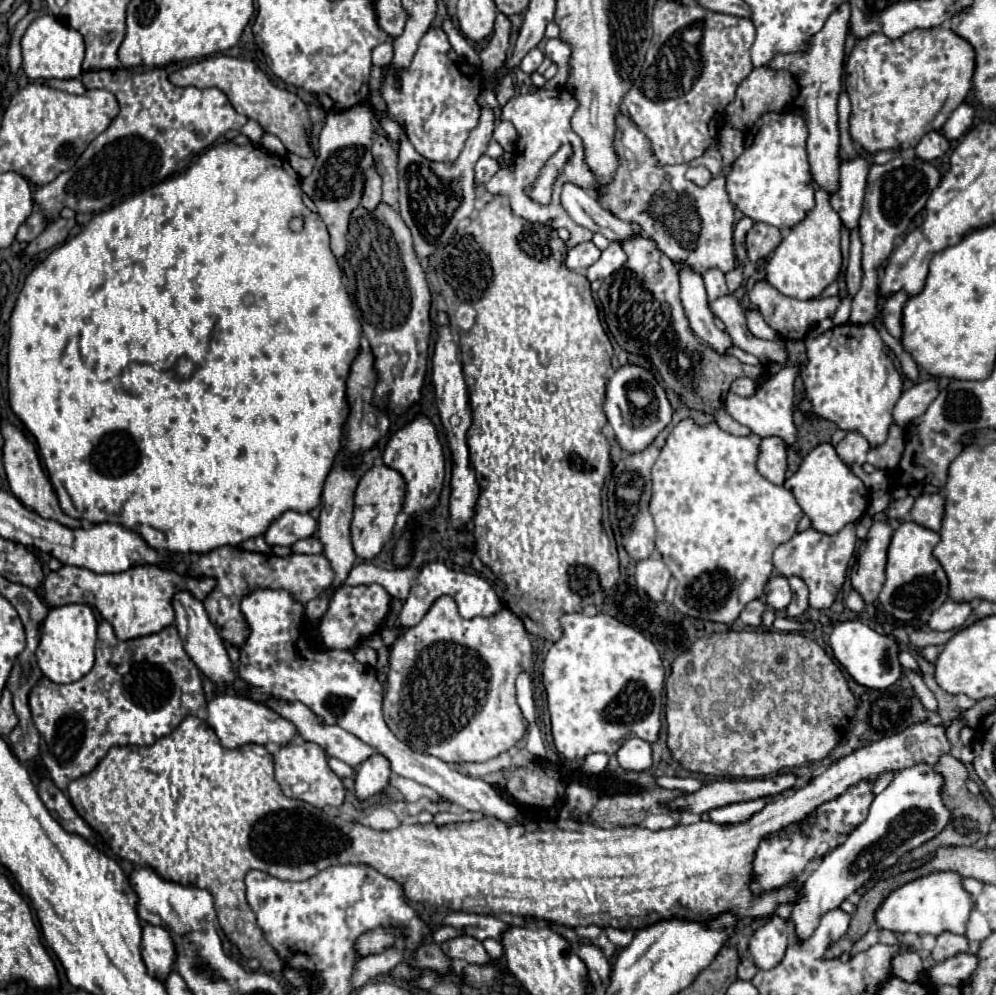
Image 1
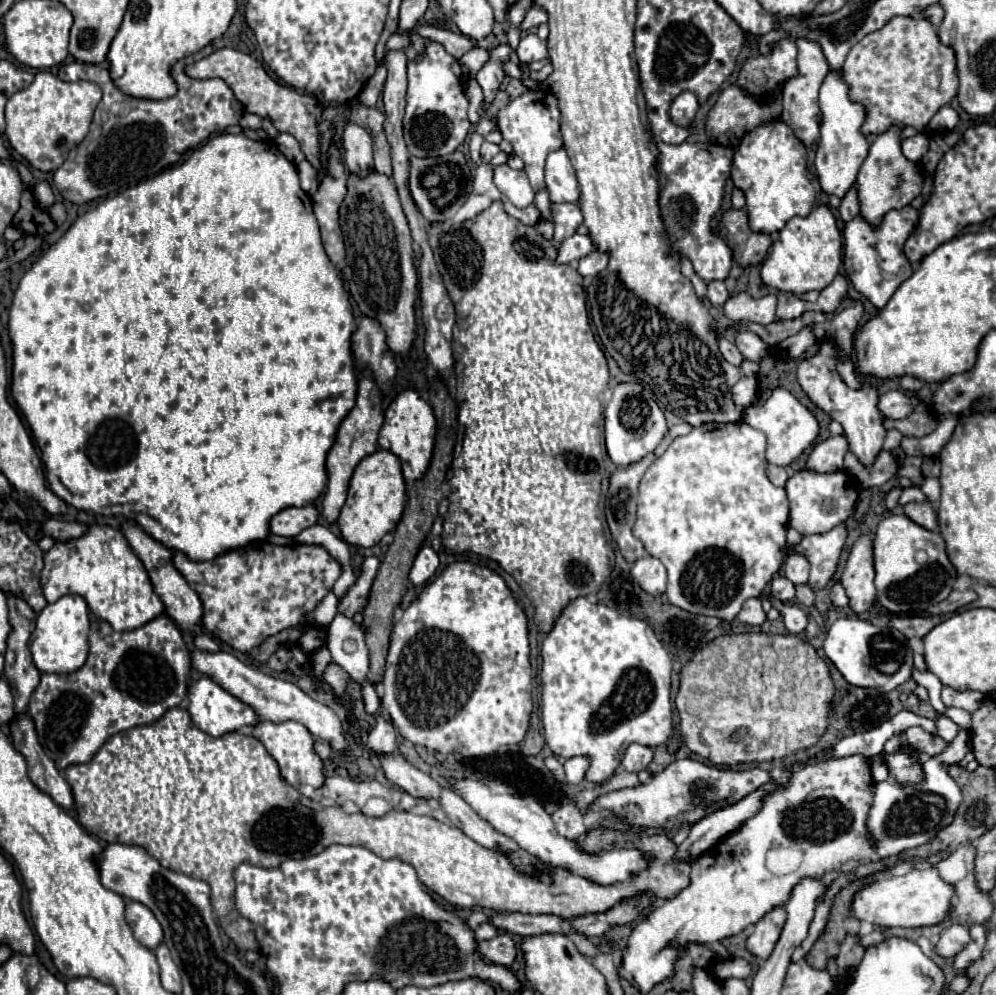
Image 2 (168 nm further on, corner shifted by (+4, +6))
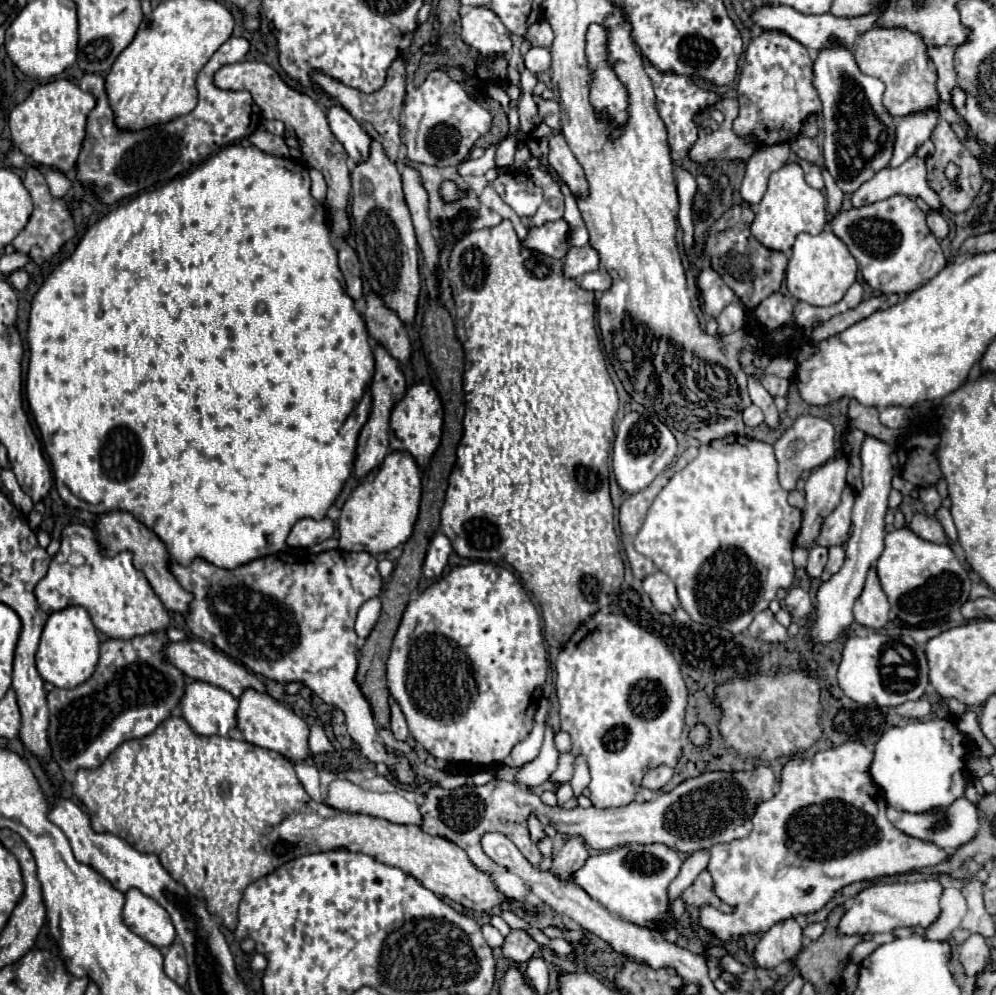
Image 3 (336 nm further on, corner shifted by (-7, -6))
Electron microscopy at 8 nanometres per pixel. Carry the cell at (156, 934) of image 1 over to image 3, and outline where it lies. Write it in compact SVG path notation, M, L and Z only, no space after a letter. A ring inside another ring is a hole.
M137 888L125 892L123 922L131 932L157 948L167 948L175 940L175 928L167 910Z

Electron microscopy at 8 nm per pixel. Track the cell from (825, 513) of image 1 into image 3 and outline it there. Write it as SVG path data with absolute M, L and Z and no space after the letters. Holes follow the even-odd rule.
M847 486L843 490L843 498L841 504L825 518L821 534L817 538L817 544L825 544L829 546L841 546L847 542L849 538L849 528L851 528L851 508L855 502L855 490L851 486Z

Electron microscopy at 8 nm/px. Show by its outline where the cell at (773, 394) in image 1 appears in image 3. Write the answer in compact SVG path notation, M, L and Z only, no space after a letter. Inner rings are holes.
M799 416L791 428L785 430L785 434L775 442L775 456L779 462L779 484L793 492L795 484L805 470L813 470L823 466L827 460L835 456L835 430L829 420L817 418L817 416Z

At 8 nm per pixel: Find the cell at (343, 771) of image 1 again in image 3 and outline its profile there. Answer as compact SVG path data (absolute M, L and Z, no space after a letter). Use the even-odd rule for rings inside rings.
M311 726L311 732L309 732L309 750L311 754L319 754L319 752L331 752L333 746L327 738L327 734L323 732L321 726Z

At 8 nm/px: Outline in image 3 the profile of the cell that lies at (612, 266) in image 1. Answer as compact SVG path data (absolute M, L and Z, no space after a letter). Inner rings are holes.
M599 268L597 272L589 272L589 274L581 276L579 284L581 284L581 288L591 290L591 292L605 292L611 284L609 272L605 272L605 268Z

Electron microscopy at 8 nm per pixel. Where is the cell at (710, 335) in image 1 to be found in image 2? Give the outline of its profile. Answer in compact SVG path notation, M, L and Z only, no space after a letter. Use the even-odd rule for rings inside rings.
M718 336L718 348L720 348L720 354L722 354L730 364L740 366L742 354L738 352L738 348L736 348L732 342L728 342L724 336Z

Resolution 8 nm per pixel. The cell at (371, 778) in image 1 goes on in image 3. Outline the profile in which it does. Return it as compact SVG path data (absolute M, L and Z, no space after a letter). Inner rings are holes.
M395 700L391 702L391 726L389 728L391 728L391 732L393 732L393 736L397 740L407 740L409 728L407 728L405 716L403 716L403 712L401 712L401 708L399 708L399 704Z

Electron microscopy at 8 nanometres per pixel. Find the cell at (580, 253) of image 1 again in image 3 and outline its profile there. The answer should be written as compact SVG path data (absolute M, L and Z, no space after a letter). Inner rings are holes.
M571 246L567 250L565 256L565 266L563 266L563 274L565 278L581 278L587 272L595 272L599 268L599 260L597 260L597 252L593 252L593 248L583 246L583 248L575 248Z

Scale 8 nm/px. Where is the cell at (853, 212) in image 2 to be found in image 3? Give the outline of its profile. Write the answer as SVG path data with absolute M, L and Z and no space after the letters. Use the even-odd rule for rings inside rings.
M911 156L897 168L883 168L879 170L871 180L863 182L853 194L851 202L853 206L861 204L873 204L877 200L885 200L895 194L905 194L909 198L923 198L929 208L941 212L941 200L939 196L927 186L927 172L925 172L925 160Z

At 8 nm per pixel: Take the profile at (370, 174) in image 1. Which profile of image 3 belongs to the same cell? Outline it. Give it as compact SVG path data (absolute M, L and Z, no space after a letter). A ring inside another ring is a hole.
M339 104L331 106L327 110L327 120L333 136L343 144L345 152L355 160L361 162L365 156L369 156L369 134L365 134L359 126L359 122Z

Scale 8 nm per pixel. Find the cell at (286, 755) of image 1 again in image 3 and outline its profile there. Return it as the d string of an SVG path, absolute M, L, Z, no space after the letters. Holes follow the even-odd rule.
M245 688L243 694L237 698L237 702L239 702L237 730L245 736L247 742L267 748L267 750L275 750L283 756L289 756L293 762L301 762L307 758L309 726L297 712L293 712L289 706L277 702L267 692L257 692L253 688Z

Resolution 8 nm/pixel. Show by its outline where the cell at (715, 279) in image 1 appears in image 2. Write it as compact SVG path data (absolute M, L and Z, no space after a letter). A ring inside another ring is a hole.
M712 280L710 284L708 284L708 300L710 300L710 304L712 306L724 306L724 302L728 300L728 290L726 290L726 286L724 286L724 282L722 280Z

